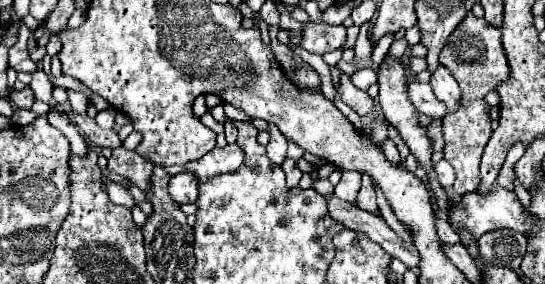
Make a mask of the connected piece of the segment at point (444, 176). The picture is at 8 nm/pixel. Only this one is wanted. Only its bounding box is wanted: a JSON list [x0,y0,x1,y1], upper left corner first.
[435,160,455,190]

